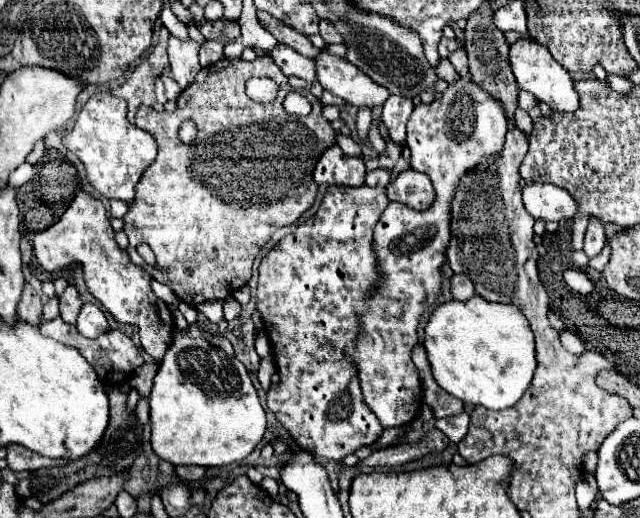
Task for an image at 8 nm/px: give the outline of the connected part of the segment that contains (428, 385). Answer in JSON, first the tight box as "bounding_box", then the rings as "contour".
{"bounding_box":[413,344,463,418],"contour":[[[417,344],[413,348],[413,364],[419,370],[421,388],[423,388],[423,402],[433,410],[433,416],[435,418],[449,418],[449,416],[461,414],[463,412],[463,402],[449,396],[449,392],[445,392],[433,380],[431,370],[429,370],[429,362],[427,362],[427,356],[425,356],[425,348],[421,344]]]}

